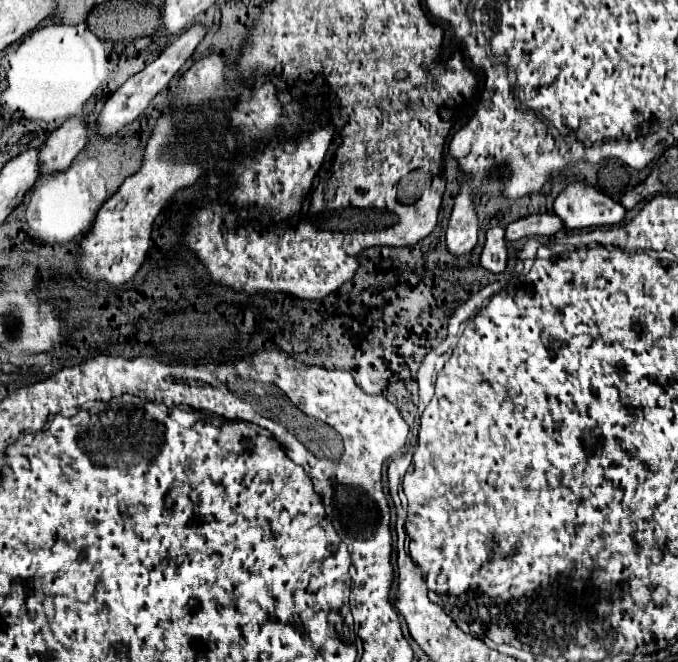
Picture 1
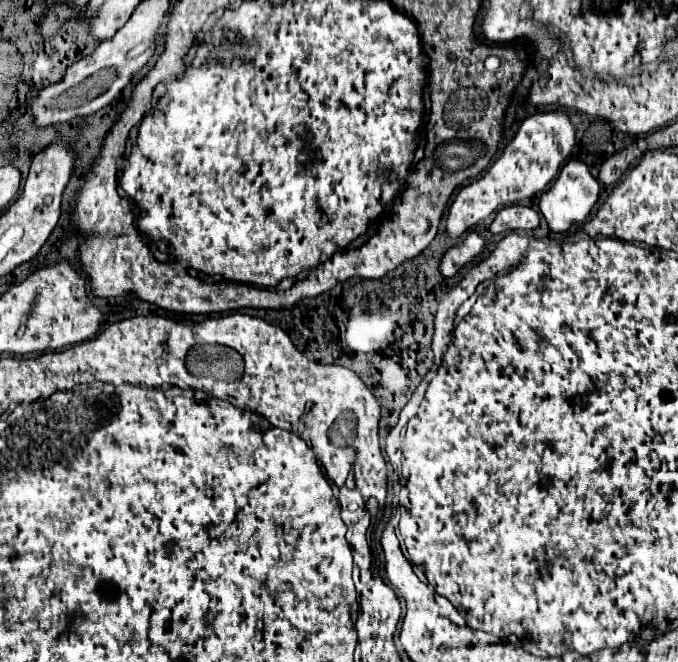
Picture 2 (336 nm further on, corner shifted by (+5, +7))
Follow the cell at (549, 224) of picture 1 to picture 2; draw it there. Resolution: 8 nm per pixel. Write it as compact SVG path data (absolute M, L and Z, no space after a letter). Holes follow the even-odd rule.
M510 205L496 215L496 219L490 225L490 231L494 235L504 231L532 231L538 227L538 223L540 223L540 217L534 209L522 207L522 205Z

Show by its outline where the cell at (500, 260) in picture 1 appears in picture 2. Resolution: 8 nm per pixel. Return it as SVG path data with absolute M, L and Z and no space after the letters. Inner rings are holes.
M476 231L468 233L468 237L462 243L458 243L456 247L452 247L444 253L442 263L440 263L440 273L444 277L454 277L464 265L476 261L482 255L484 247L486 247L486 243Z

